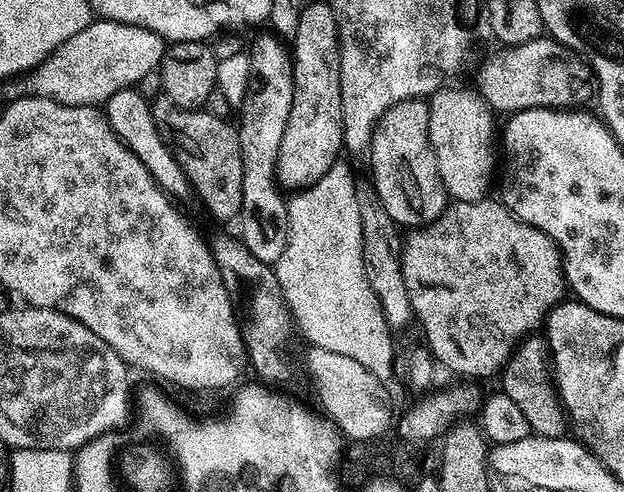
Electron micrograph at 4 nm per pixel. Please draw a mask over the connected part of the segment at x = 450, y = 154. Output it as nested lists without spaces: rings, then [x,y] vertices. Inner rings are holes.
[[[441,87],[437,89],[431,97],[429,98],[428,104],[428,135],[431,139],[432,149],[435,152],[435,159],[438,163],[439,174],[442,176],[442,183],[444,189],[447,191],[448,196],[451,200],[462,201],[462,202],[472,202],[483,200],[489,193],[487,193],[490,183],[494,181],[494,176],[496,170],[494,171],[494,163],[496,161],[497,164],[497,156],[496,159],[494,157],[494,113],[493,110],[489,108],[489,106],[485,103],[483,97],[479,95],[477,92],[473,90],[466,91],[464,89],[448,89],[452,87]]]

